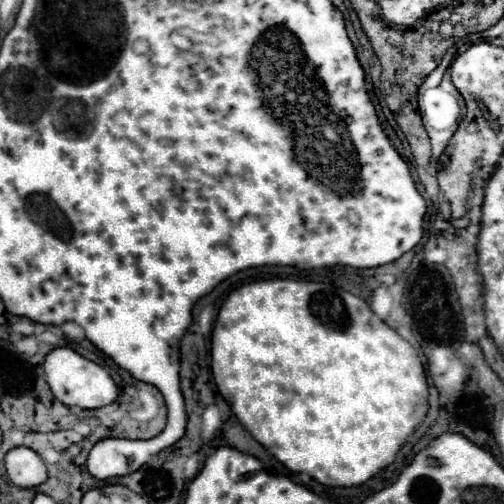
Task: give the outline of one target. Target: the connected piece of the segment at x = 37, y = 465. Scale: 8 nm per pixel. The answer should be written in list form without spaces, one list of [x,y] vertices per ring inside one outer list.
[[[14,447],[6,453],[6,473],[18,487],[36,487],[48,477],[44,461],[28,447]]]

